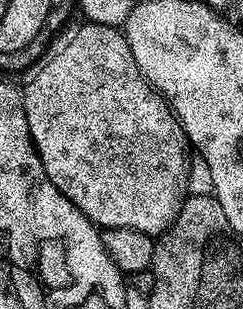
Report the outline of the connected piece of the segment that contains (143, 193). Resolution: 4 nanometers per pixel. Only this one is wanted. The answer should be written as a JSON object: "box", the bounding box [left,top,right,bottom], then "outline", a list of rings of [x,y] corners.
{"box":[22,22,188,238],"outline":[[[83,22],[71,41],[49,60],[22,89],[29,134],[49,182],[100,229],[132,228],[152,238],[166,232],[188,197],[187,135],[166,99],[141,74],[126,35],[117,28]]]}

